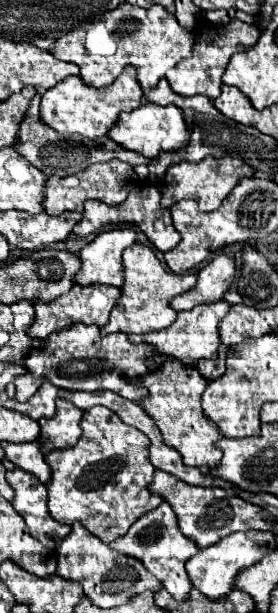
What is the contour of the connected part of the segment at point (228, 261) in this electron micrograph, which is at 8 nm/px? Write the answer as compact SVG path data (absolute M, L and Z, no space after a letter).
M223 253L215 255L207 263L207 267L203 267L199 271L197 285L193 289L189 289L187 293L175 297L171 301L171 307L175 311L189 311L195 305L219 301L225 295L225 291L233 285L235 271L237 271L237 263L233 257L227 257Z

